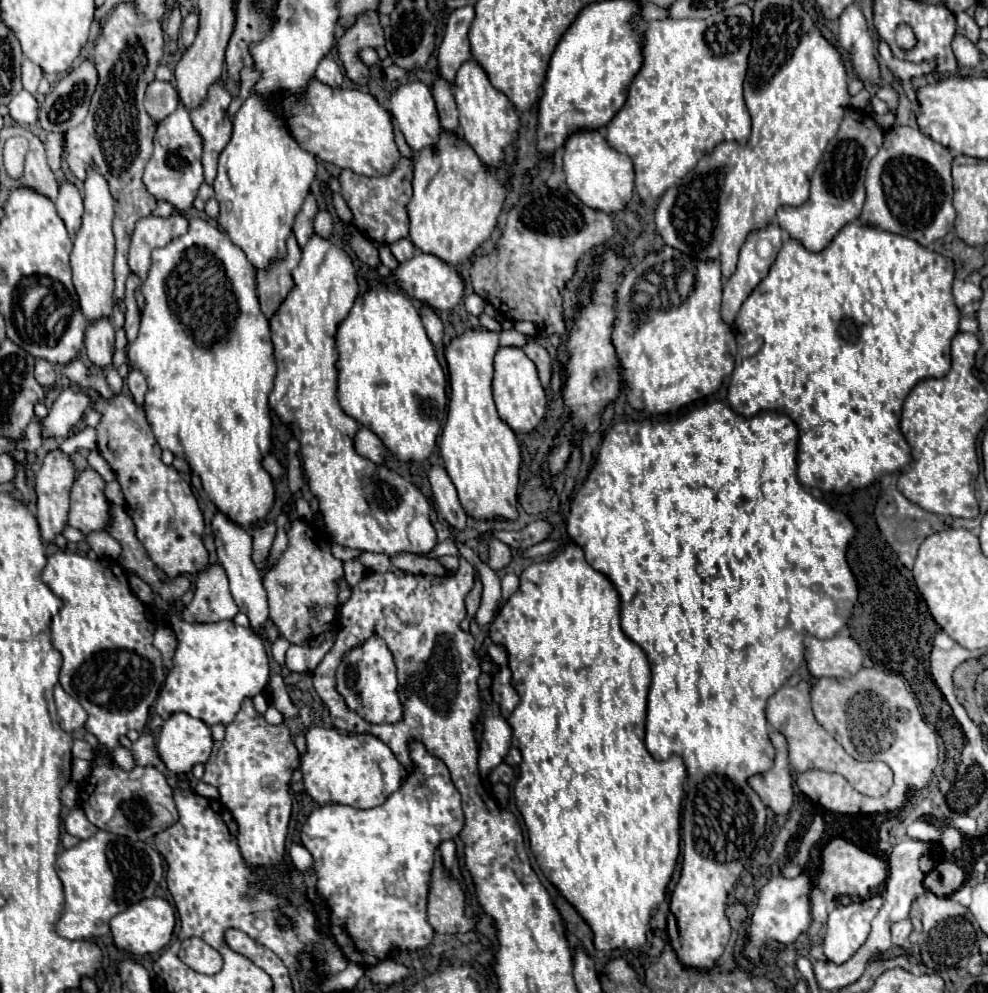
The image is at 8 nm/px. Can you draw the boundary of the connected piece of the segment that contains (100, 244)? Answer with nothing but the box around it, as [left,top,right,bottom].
[70,165,114,321]

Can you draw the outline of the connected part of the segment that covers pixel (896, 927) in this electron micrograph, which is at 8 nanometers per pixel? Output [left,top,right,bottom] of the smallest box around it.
[892,919,912,945]

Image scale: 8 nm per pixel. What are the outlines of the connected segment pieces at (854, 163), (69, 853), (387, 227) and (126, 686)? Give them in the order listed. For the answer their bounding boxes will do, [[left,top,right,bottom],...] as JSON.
[[776,109,884,251],[56,831,162,939],[338,157,412,245],[42,551,166,749]]

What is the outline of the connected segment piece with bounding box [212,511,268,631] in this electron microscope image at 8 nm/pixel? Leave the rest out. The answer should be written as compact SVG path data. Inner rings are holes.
M216 511L214 517L212 517L212 533L214 533L214 539L216 539L218 559L220 559L222 567L228 573L228 579L230 579L232 597L234 597L236 605L240 607L240 611L244 611L248 615L252 629L260 631L264 621L268 619L268 601L266 601L266 591L262 587L262 575L252 561L252 533L248 533L238 523L230 521L220 511Z

